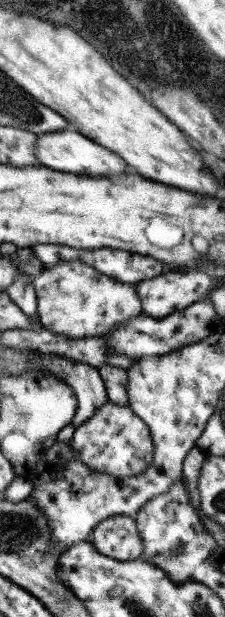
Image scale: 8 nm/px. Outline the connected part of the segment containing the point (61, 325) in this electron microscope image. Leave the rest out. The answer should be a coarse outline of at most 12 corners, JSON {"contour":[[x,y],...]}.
{"contour":[[80,260],[30,276],[40,326],[102,337],[143,314],[132,286]]}

